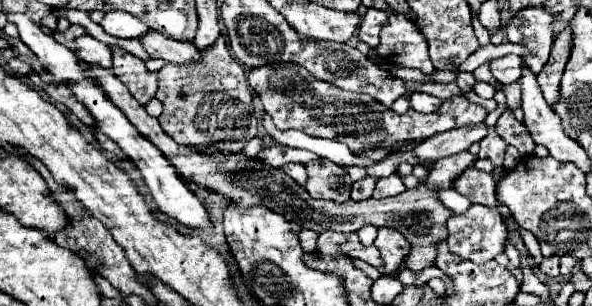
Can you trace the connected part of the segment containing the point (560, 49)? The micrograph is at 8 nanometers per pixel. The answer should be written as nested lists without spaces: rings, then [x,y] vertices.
[[[565,26],[555,42],[553,42],[553,48],[551,48],[551,56],[547,60],[547,64],[543,66],[543,70],[537,74],[537,82],[541,86],[541,92],[547,100],[549,106],[557,104],[559,98],[561,98],[561,92],[559,92],[559,84],[561,84],[561,74],[563,74],[563,68],[567,64],[567,58],[569,58],[569,50],[571,50],[571,28]]]

